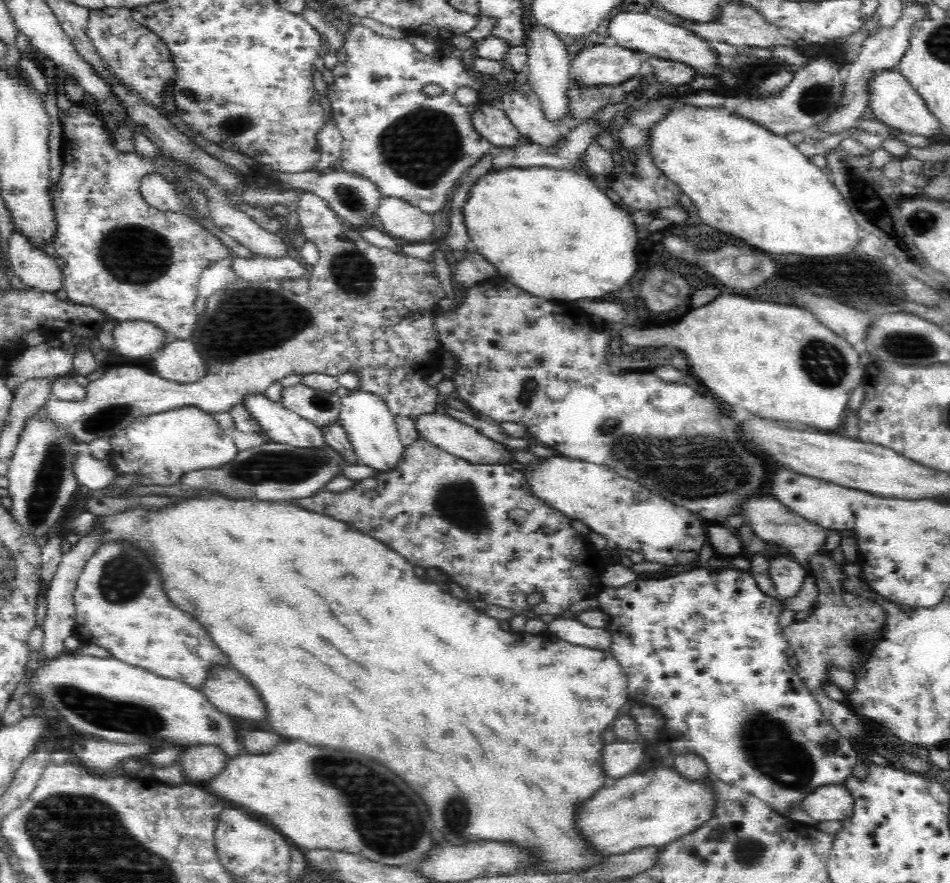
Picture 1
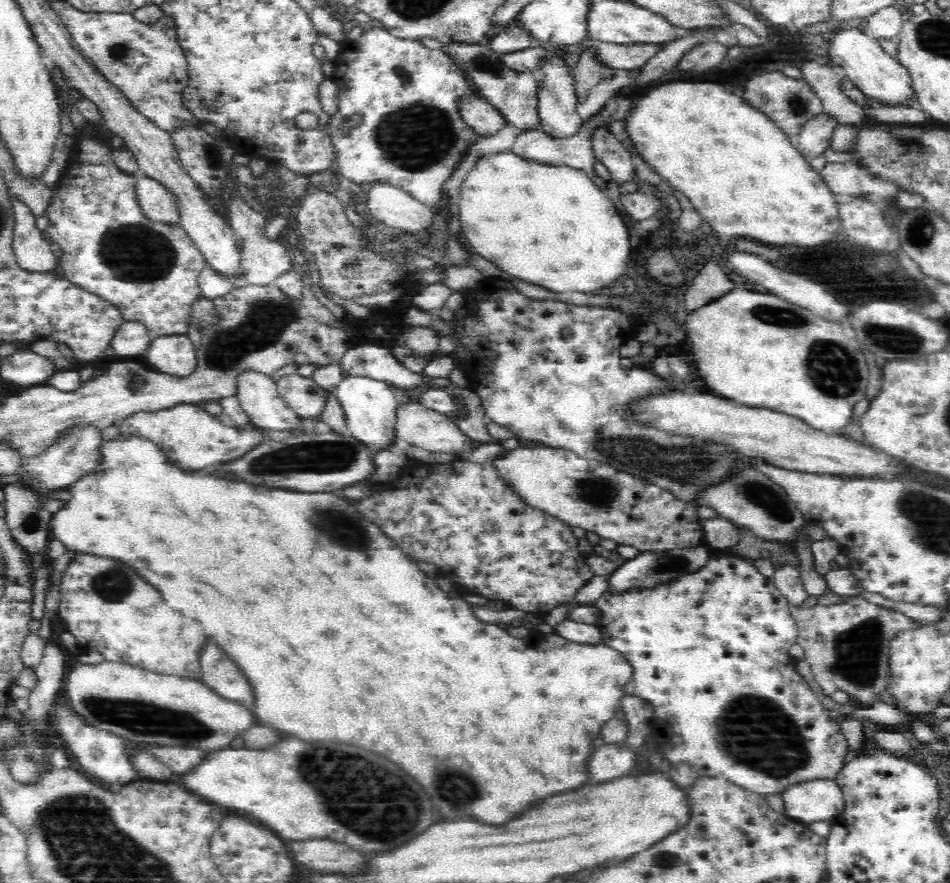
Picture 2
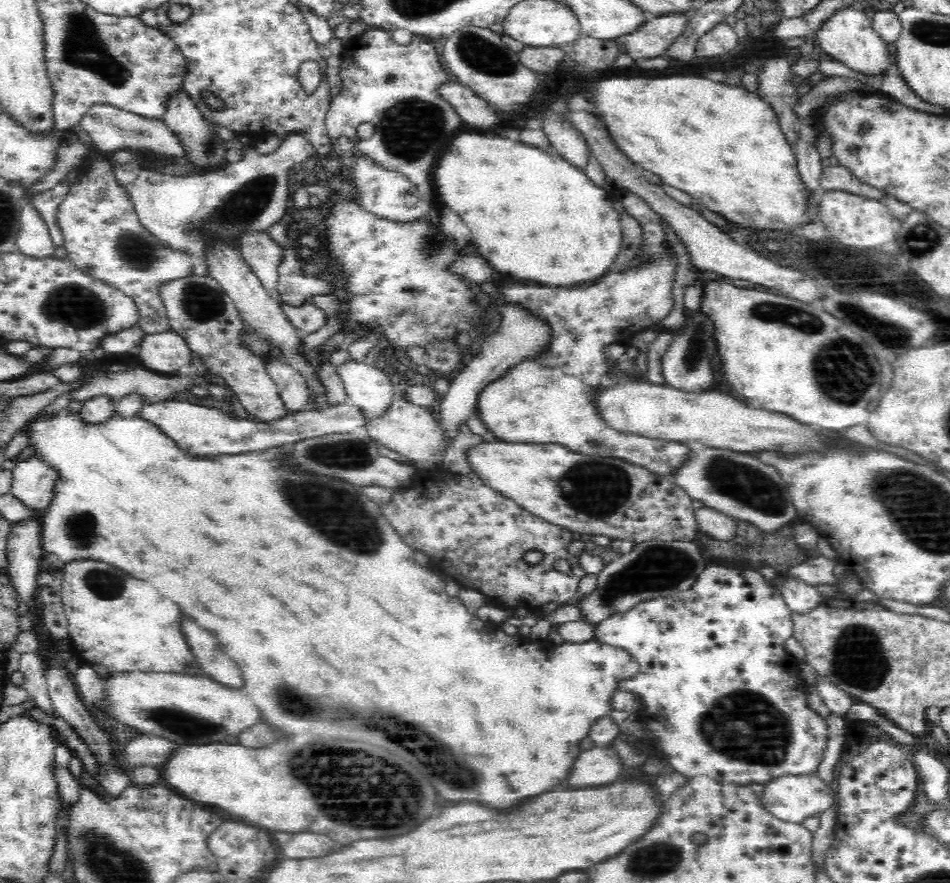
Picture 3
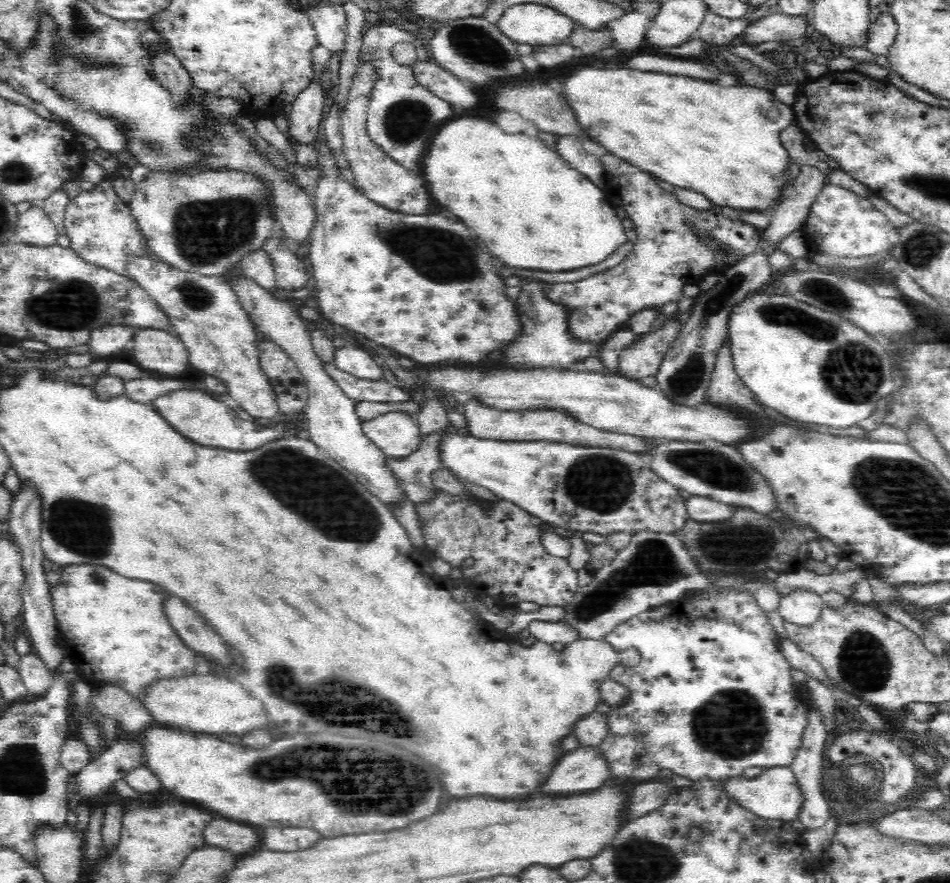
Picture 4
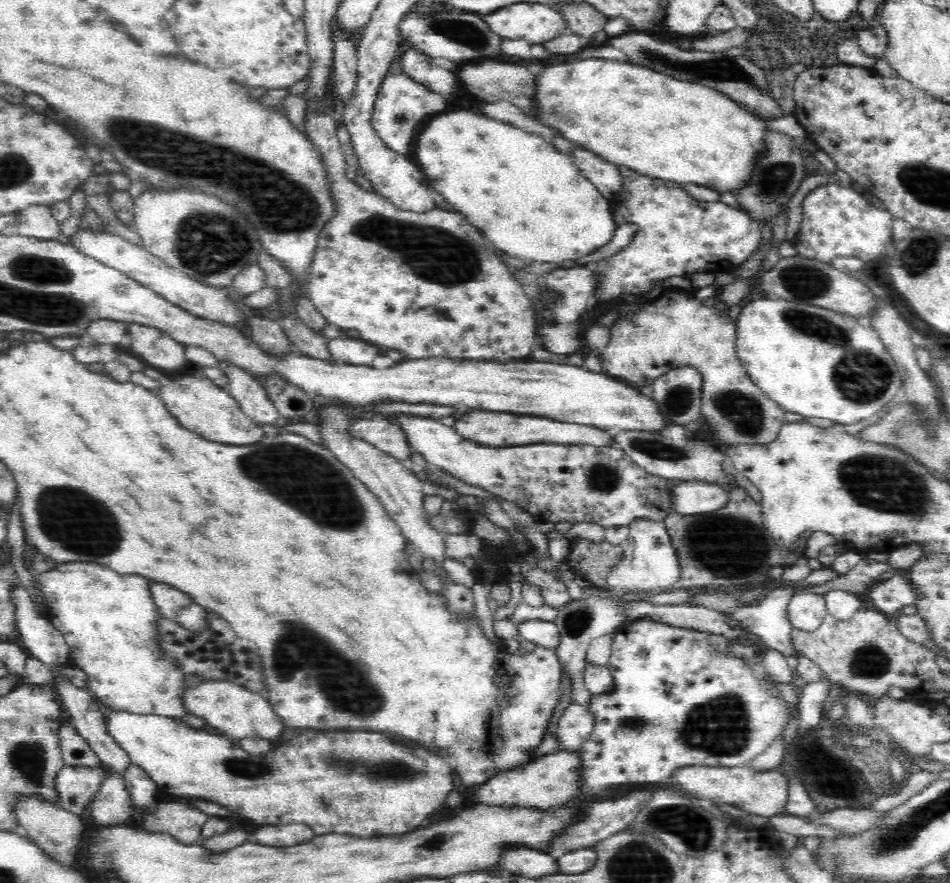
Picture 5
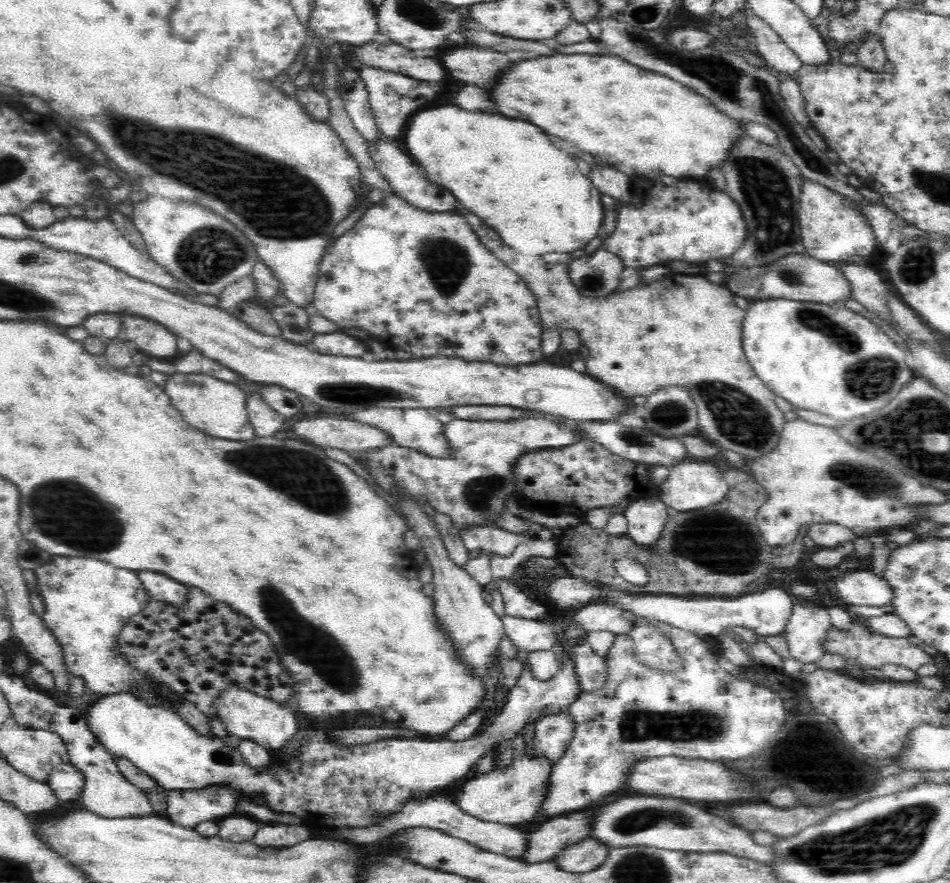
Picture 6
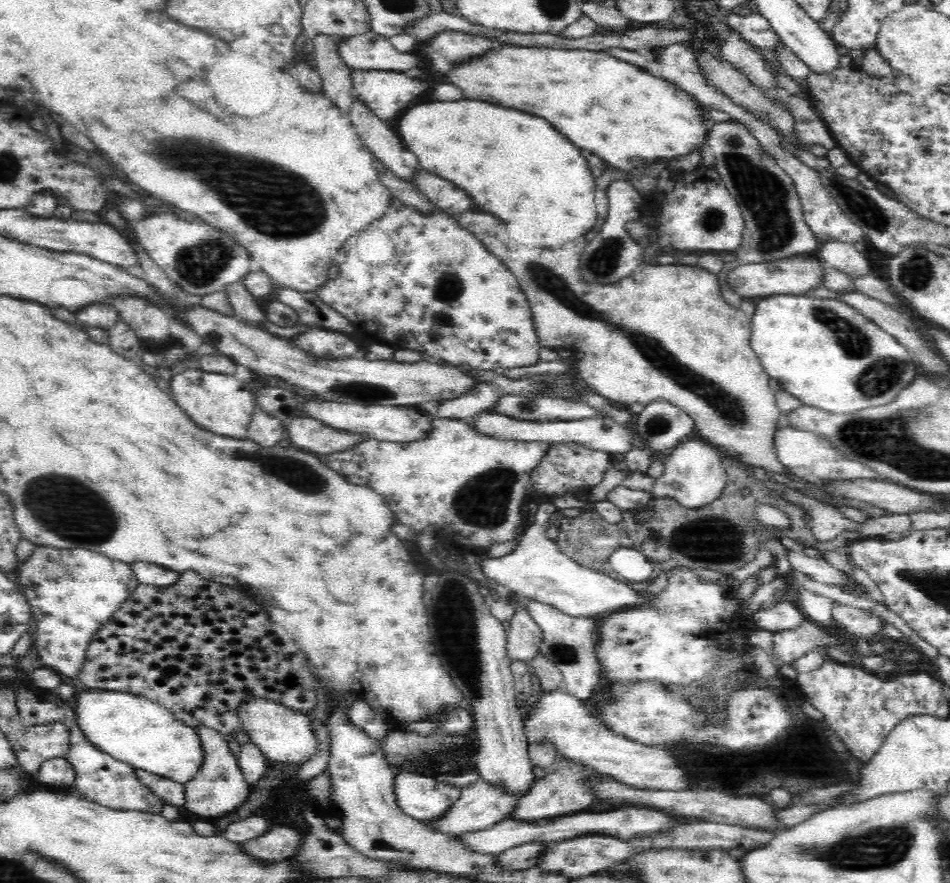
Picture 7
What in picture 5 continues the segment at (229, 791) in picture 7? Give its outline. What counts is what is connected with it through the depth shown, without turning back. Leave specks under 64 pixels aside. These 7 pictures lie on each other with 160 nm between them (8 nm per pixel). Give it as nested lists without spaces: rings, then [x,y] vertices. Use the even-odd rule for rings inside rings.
[[[76,562],[76,564],[57,563],[54,569],[37,574],[36,579],[37,582],[39,582],[39,590],[43,593],[43,597],[45,598],[46,610],[44,611],[44,616],[62,633],[66,644],[70,647],[69,664],[84,670],[87,675],[86,688],[97,701],[100,700],[102,704],[106,705],[112,711],[128,711],[129,714],[156,714],[174,717],[177,720],[188,714],[188,712],[185,711],[183,704],[181,704],[181,698],[179,698],[181,690],[185,688],[183,680],[186,676],[184,676],[182,669],[180,669],[177,659],[172,657],[172,655],[165,655],[166,649],[160,645],[162,644],[162,638],[164,638],[164,636],[159,636],[158,629],[158,620],[161,621],[161,616],[160,610],[151,595],[150,586],[152,581],[150,581],[150,579],[140,574],[120,574],[119,572],[108,568],[108,566],[100,566],[100,564],[92,564],[92,562]],[[173,799],[158,804],[154,814],[148,814],[142,822],[144,828],[162,834],[172,834],[171,838],[190,846],[198,843],[204,823],[211,816],[188,803],[188,799]]]

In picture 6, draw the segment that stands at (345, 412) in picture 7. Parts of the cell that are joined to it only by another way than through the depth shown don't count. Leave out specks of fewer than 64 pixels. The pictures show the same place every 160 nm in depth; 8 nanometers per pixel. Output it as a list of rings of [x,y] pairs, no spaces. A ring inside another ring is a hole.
[[[370,407],[353,412],[349,418],[360,421],[362,424],[375,425],[376,428],[389,433],[395,444],[420,451],[432,458],[447,458],[448,455],[454,454],[452,445],[448,444],[447,437],[444,436],[444,424],[429,409]]]

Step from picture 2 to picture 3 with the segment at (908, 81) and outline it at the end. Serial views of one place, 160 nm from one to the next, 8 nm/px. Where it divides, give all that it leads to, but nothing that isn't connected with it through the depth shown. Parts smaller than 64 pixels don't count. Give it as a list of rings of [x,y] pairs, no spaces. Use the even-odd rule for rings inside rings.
[[[844,6],[834,11],[834,16],[830,16],[816,33],[817,44],[822,46],[826,54],[834,56],[845,67],[852,68],[858,73],[880,76],[890,66],[889,43],[874,33],[870,18],[863,7],[857,9],[855,6]]]

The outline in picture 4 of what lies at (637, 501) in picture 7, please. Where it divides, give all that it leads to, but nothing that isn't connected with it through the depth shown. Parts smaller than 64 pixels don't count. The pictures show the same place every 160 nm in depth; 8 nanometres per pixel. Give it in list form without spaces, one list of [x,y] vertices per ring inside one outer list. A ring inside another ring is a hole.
[[[640,532],[632,535],[630,544],[618,550],[616,558],[600,567],[593,574],[592,582],[565,604],[563,621],[577,632],[578,639],[604,640],[618,624],[624,624],[638,613],[656,604],[678,600],[688,591],[704,588],[706,584],[708,576],[702,574],[678,536],[665,535],[664,532]]]

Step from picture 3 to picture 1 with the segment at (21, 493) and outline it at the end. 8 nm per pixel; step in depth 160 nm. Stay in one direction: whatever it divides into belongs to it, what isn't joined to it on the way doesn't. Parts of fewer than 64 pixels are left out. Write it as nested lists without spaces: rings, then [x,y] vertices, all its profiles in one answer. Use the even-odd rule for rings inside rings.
[[[88,452],[80,454],[74,466],[79,484],[92,490],[108,488],[118,476],[118,471],[109,459],[98,459]]]

